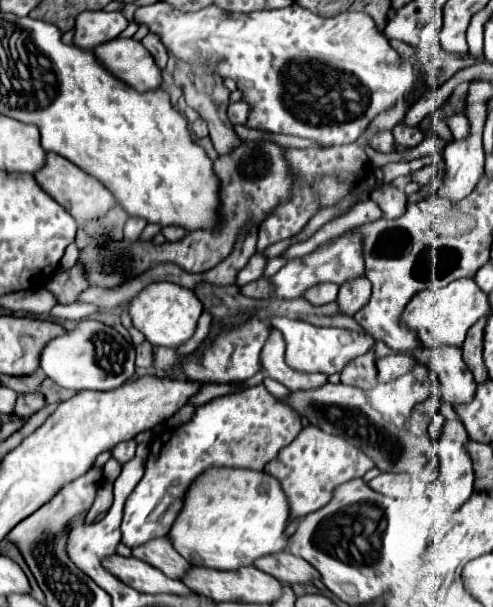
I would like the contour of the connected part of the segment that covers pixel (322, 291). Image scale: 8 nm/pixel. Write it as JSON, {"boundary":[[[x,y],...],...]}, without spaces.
{"boundary":[[[318,283],[316,287],[312,287],[312,291],[308,291],[308,295],[302,295],[302,297],[306,297],[314,307],[318,307],[318,305],[336,301],[338,289],[340,287],[336,283]]]}

